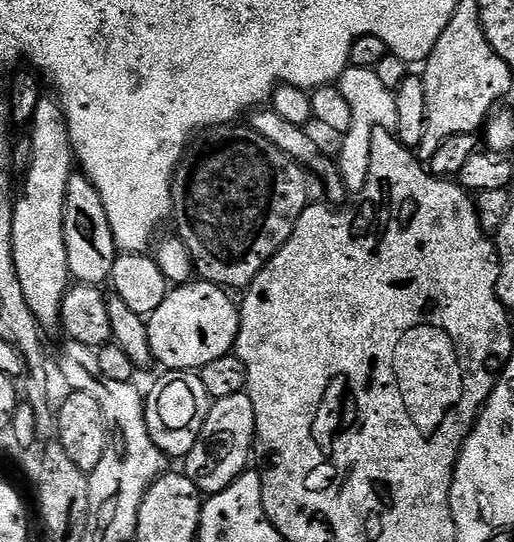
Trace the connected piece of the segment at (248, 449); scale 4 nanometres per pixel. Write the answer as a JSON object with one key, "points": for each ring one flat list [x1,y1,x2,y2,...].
{"points":[[247,393,235,397,212,400,209,416,199,433,199,441,191,453,184,456,183,473,208,497,227,489,250,466,249,454,255,451,257,426,255,425,255,405]]}

